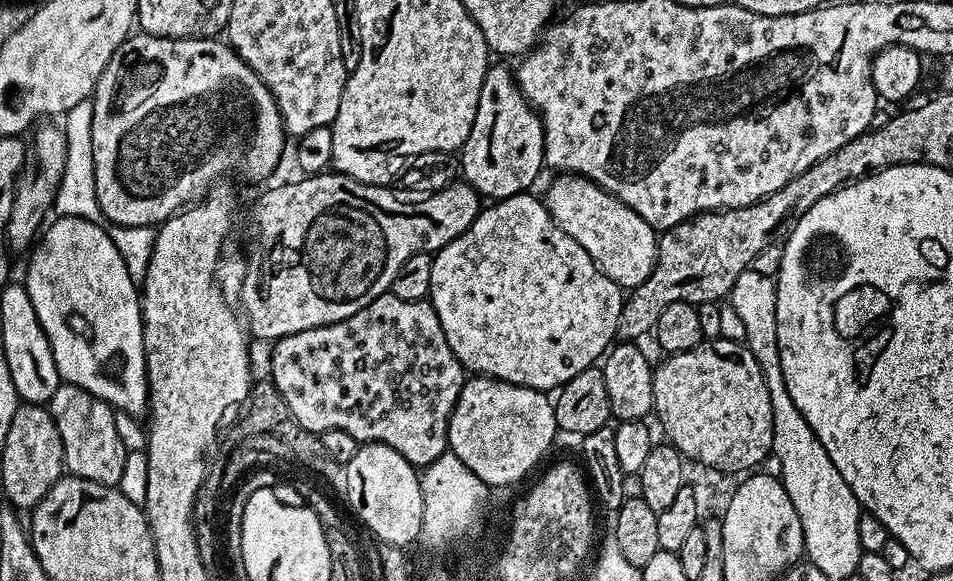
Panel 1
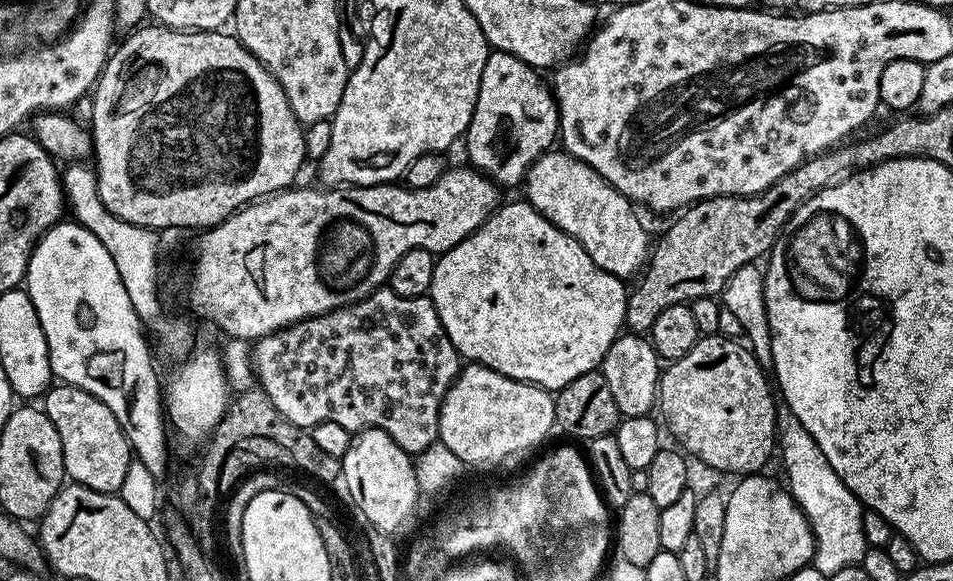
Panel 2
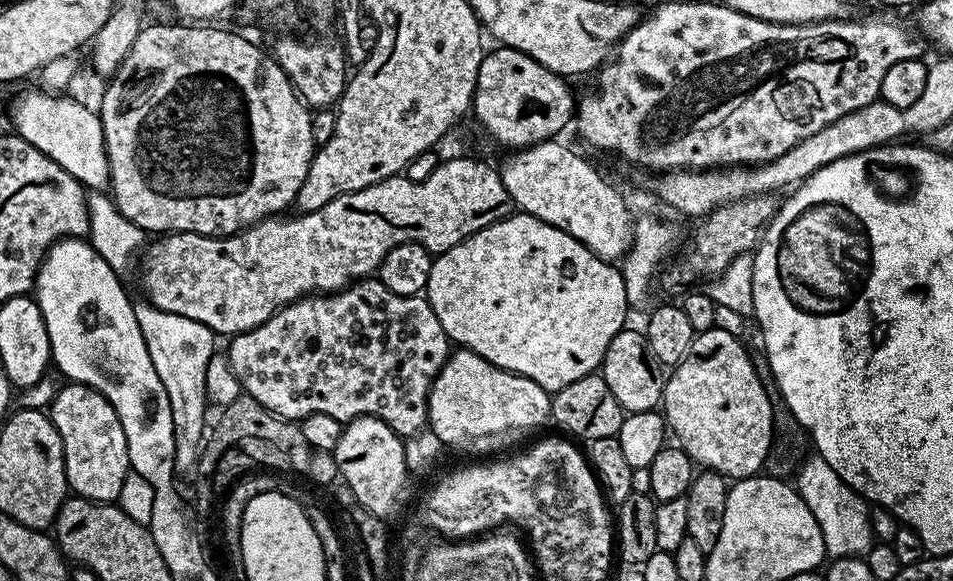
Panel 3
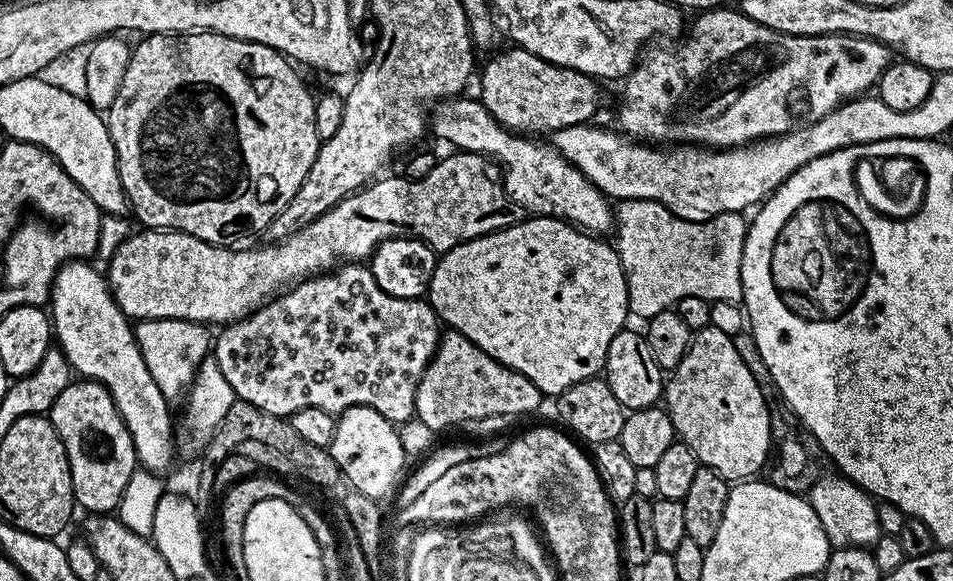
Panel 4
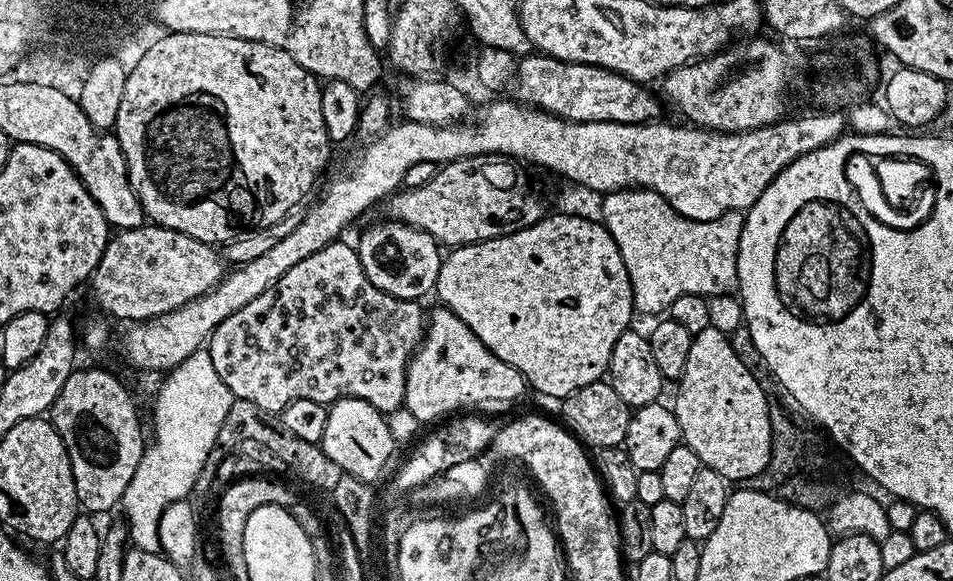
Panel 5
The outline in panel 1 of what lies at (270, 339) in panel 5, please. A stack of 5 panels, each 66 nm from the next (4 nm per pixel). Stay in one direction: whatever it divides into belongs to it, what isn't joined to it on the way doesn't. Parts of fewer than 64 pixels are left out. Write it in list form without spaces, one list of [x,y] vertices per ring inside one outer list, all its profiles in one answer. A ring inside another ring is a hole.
[[[385,294],[374,298],[374,302],[370,302],[370,306],[358,310],[358,314],[354,314],[342,322],[302,330],[298,334],[290,334],[275,341],[272,345],[270,379],[272,385],[278,390],[278,394],[282,394],[282,398],[286,398],[286,406],[290,406],[290,414],[294,414],[296,421],[306,430],[317,434],[326,430],[346,430],[346,434],[350,434],[350,438],[354,438],[358,442],[385,444],[398,450],[398,454],[402,454],[402,458],[406,458],[406,462],[410,462],[414,466],[427,466],[435,462],[448,448],[450,414],[458,402],[458,394],[466,379],[466,369],[454,354],[454,350],[450,350],[450,342],[446,342],[442,322],[438,322],[438,314],[427,299],[403,300],[397,296]]]

